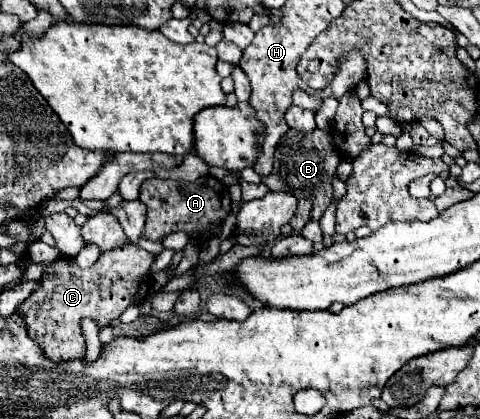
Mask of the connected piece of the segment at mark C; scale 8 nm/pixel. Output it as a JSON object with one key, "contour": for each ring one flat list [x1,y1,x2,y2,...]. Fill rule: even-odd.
{"contour":[[130,243,100,253,98,261,88,269,80,269,74,257,62,257,44,265,40,287,18,305,16,313,22,317,28,337,40,345,42,353,50,361,82,359,86,353,82,319,90,317,96,321,98,329,104,329,112,325,112,321,118,319,126,307,134,305,136,297,138,303,140,297,141,302,146,299,151,280,144,278,151,278,152,261,154,255]]}

